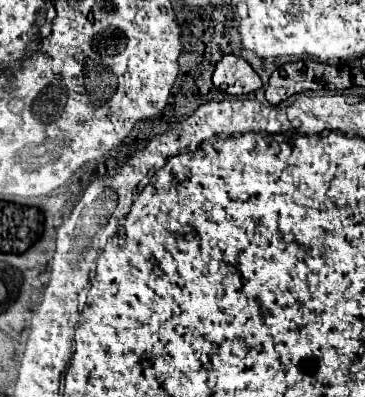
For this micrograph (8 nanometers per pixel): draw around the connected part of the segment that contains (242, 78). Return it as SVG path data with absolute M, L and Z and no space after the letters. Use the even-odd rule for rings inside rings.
M224 56L216 64L212 82L218 90L230 96L242 96L262 88L260 76L252 70L252 66L244 58L238 56Z

